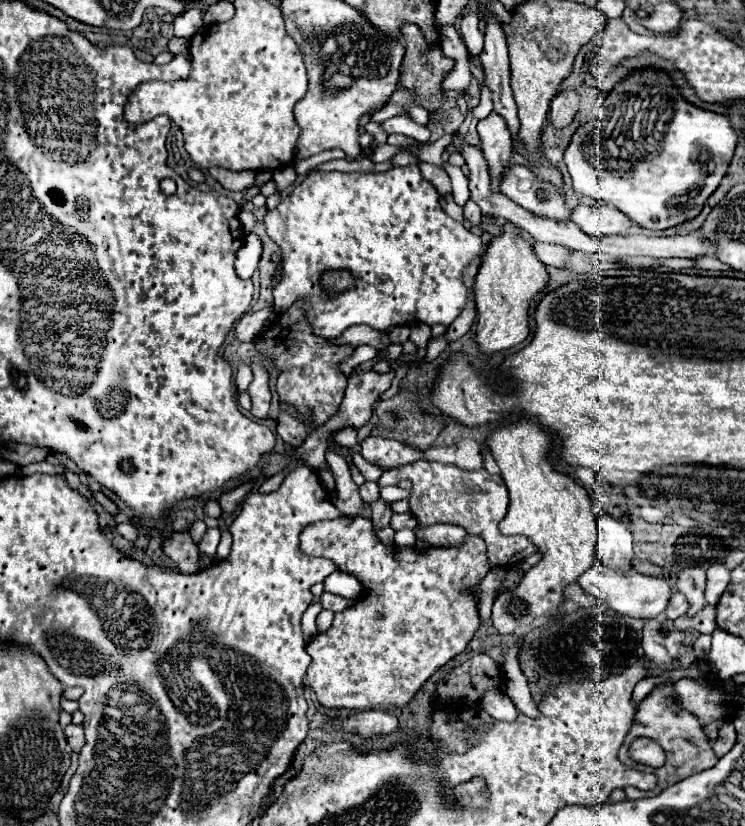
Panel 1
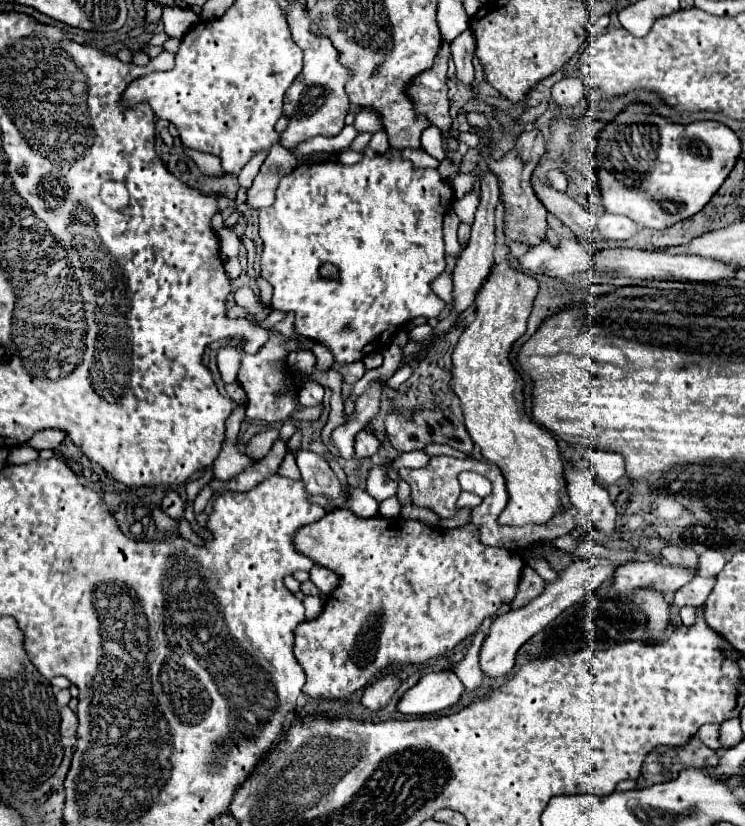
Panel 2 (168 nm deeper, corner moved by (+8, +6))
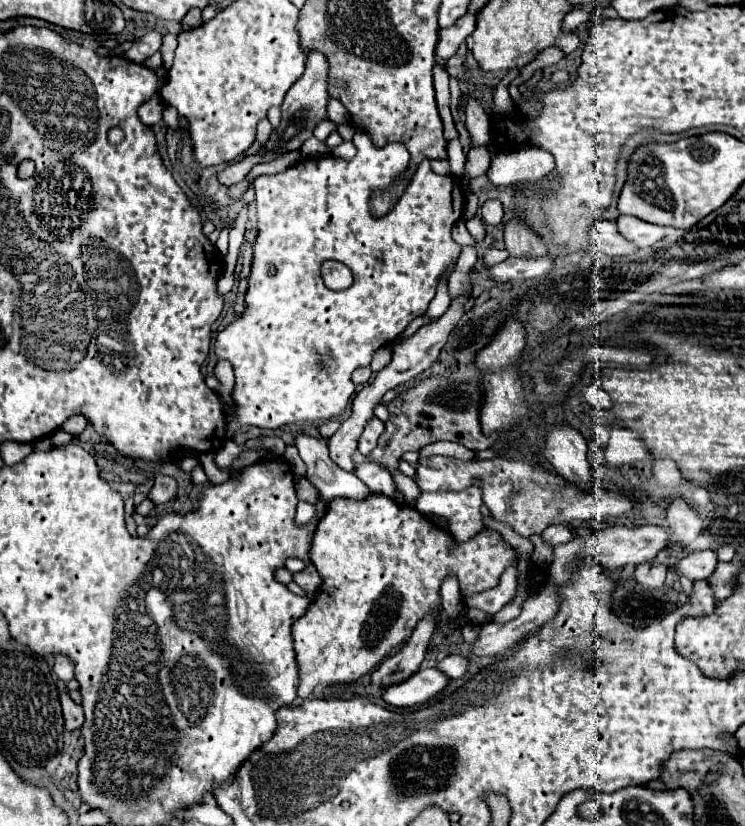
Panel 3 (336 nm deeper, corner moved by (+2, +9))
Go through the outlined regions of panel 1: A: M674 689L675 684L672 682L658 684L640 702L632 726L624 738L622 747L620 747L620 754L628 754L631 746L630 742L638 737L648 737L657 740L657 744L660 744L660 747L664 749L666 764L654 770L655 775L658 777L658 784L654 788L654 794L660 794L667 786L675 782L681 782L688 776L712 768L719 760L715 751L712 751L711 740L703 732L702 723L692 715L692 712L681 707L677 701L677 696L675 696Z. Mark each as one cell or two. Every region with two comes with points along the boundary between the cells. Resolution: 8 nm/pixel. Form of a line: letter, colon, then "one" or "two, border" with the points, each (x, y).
A: one

